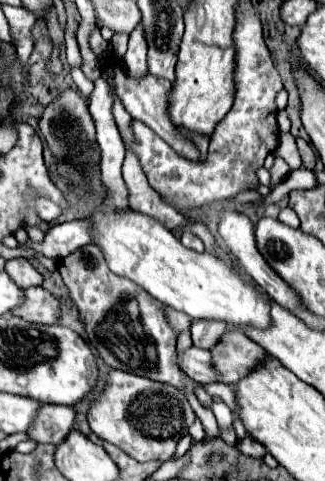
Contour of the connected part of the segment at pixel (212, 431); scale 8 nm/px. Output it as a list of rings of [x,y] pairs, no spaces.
[[[189,394],[188,402],[194,410],[196,416],[201,420],[205,431],[205,439],[219,437],[220,431],[217,425],[216,418],[210,409],[204,408],[198,401],[195,394]]]

